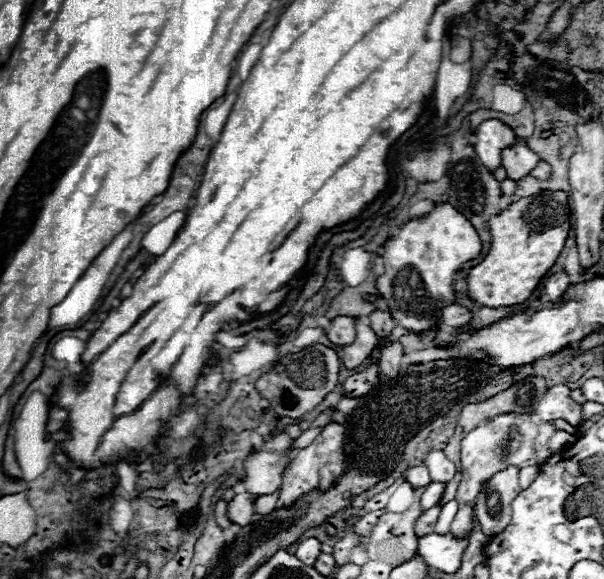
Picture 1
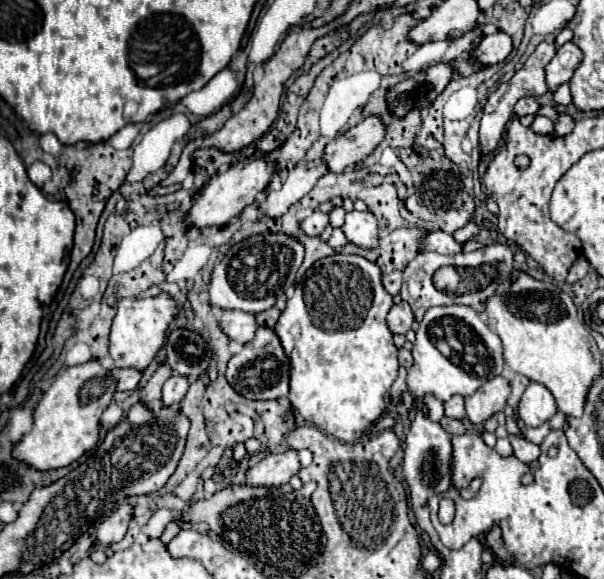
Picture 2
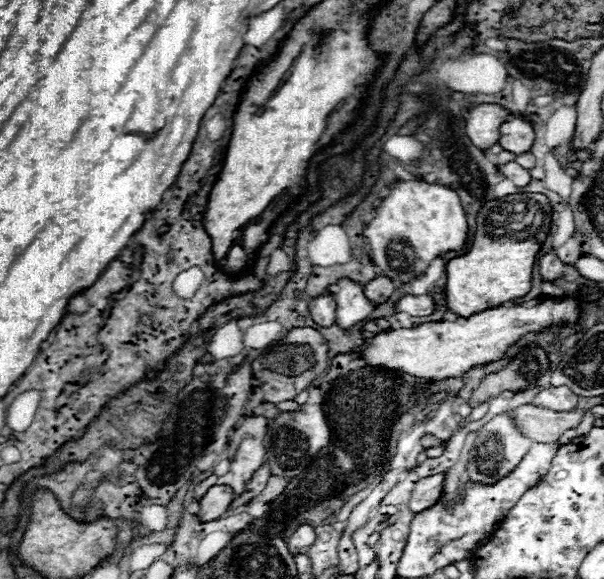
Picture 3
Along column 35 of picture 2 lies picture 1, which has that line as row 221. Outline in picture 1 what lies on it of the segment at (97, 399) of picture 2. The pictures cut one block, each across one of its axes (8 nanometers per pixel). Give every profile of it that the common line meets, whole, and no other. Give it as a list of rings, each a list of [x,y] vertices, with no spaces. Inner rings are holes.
[[[450,204],[434,206],[434,212],[428,214],[424,220],[406,222],[400,228],[400,234],[396,238],[390,238],[384,244],[384,248],[382,248],[384,274],[380,274],[376,280],[376,288],[378,288],[380,296],[386,300],[388,312],[392,314],[394,322],[414,334],[424,334],[432,328],[440,328],[442,310],[454,302],[454,274],[462,268],[464,262],[478,258],[480,250],[482,250],[482,240],[478,238],[478,232]]]

